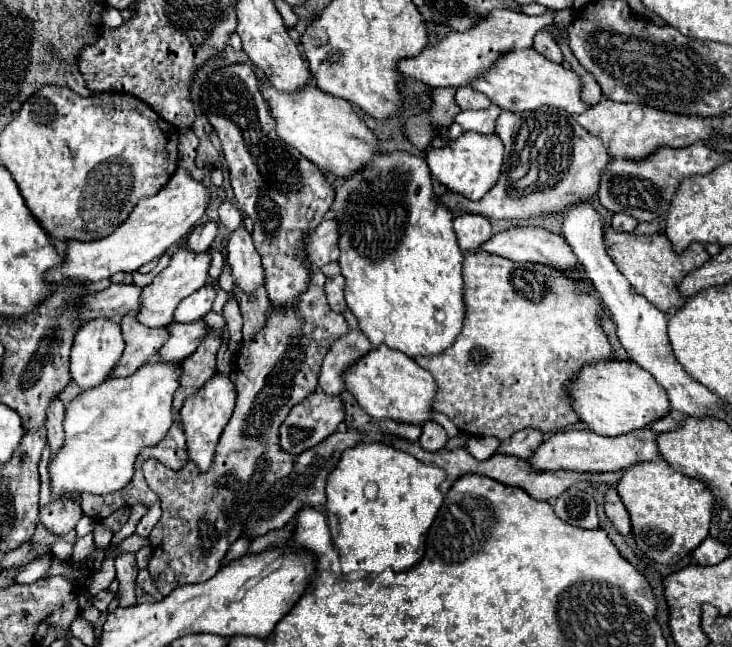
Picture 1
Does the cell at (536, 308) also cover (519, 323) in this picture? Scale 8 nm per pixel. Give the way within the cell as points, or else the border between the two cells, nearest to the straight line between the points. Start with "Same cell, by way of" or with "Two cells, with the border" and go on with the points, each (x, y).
Same cell, by way of (527, 316)

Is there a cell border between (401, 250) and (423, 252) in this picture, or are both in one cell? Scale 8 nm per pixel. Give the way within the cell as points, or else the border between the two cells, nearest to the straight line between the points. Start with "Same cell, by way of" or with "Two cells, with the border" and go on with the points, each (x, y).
Same cell, by way of (410, 257)

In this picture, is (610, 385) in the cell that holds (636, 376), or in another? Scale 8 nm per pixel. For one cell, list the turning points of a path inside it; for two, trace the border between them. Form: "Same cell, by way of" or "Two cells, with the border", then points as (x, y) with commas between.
Same cell, by way of (636, 377)

